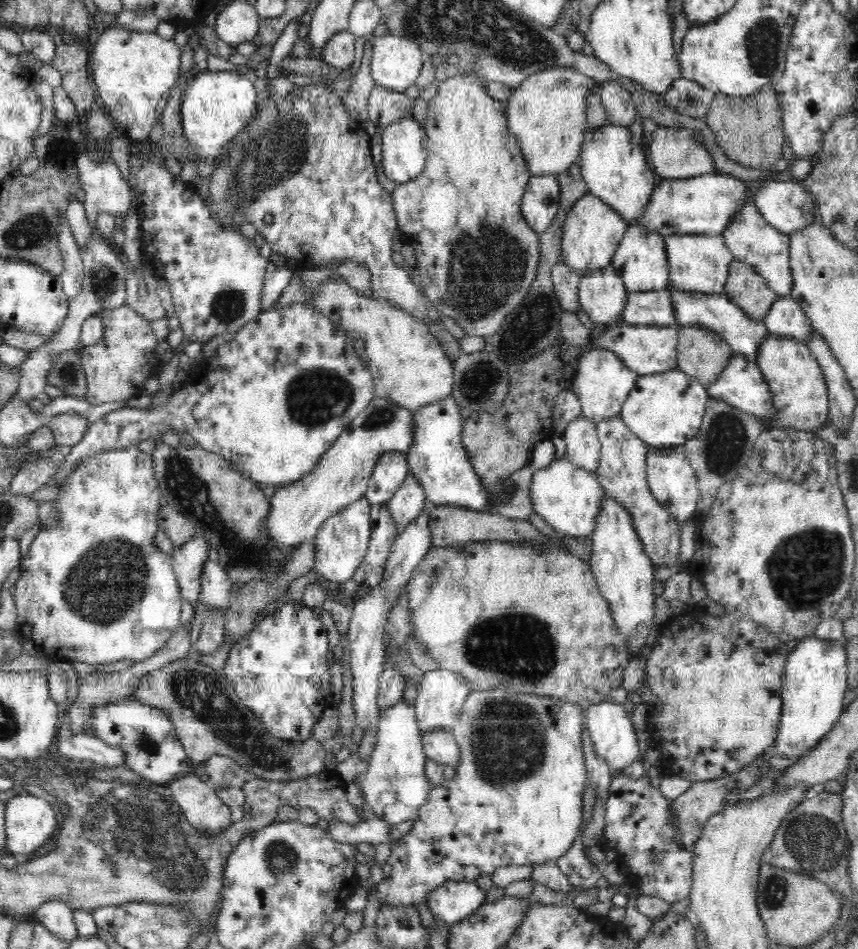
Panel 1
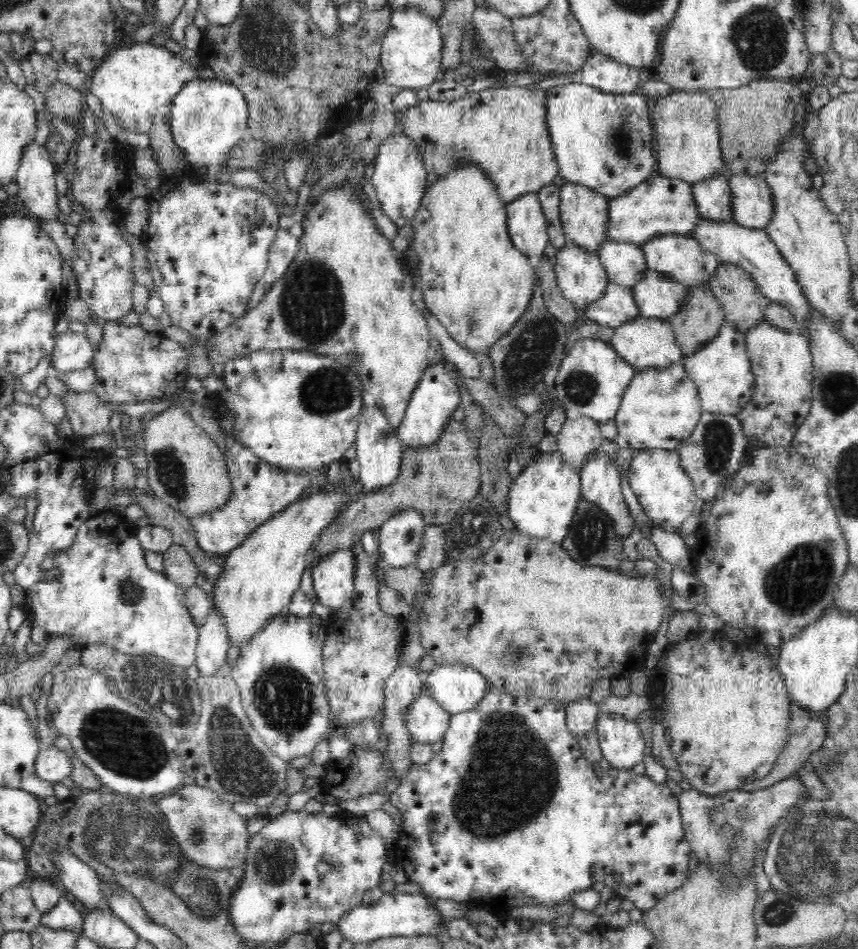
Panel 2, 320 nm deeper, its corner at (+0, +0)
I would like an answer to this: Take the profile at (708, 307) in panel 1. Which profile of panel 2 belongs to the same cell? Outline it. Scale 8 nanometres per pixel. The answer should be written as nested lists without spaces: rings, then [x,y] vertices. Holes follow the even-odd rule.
[[[646,270],[643,277],[631,287],[640,317],[648,319],[667,319],[680,310],[680,305],[688,296],[688,285],[680,284],[675,280],[661,276],[659,272]]]

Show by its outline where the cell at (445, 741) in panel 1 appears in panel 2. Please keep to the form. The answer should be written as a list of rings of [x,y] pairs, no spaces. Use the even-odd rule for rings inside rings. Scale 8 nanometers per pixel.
[[[422,685],[420,696],[412,701],[403,723],[414,742],[432,745],[443,740],[449,729],[449,718],[450,714],[428,693],[426,685]]]

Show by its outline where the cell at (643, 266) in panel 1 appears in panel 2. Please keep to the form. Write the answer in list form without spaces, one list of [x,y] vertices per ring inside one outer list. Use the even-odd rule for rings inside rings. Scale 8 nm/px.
[[[607,240],[599,246],[596,253],[610,283],[632,287],[647,270],[640,244]]]

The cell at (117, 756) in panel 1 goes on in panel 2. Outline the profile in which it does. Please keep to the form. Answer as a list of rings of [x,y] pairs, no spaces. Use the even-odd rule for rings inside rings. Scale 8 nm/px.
[[[54,746],[41,749],[34,763],[34,774],[46,782],[60,782],[72,771],[72,758]]]

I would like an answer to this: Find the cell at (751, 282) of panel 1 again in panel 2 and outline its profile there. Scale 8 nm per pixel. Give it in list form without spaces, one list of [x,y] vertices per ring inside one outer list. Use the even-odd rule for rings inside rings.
[[[721,263],[708,280],[708,285],[725,312],[725,323],[745,333],[749,328],[764,321],[765,310],[771,300],[764,296],[757,284],[742,267],[736,264]]]

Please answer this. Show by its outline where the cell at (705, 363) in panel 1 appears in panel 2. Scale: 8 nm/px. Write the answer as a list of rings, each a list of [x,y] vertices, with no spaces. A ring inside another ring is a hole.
[[[689,285],[688,296],[680,305],[680,310],[666,320],[671,324],[682,356],[696,352],[704,343],[716,338],[720,327],[725,323],[725,312],[709,285]]]

